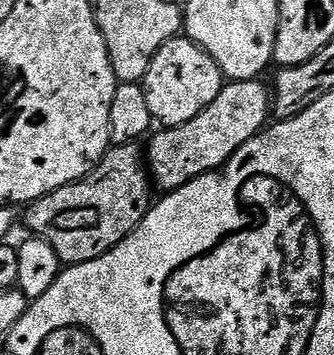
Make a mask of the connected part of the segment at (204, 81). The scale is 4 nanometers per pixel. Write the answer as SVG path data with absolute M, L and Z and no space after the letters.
M172 38L159 48L159 52L155 52L143 79L149 117L154 123L161 122L157 124L165 128L187 124L187 120L199 116L199 112L203 112L203 108L221 94L222 85L223 75L209 57L202 54L188 38Z

